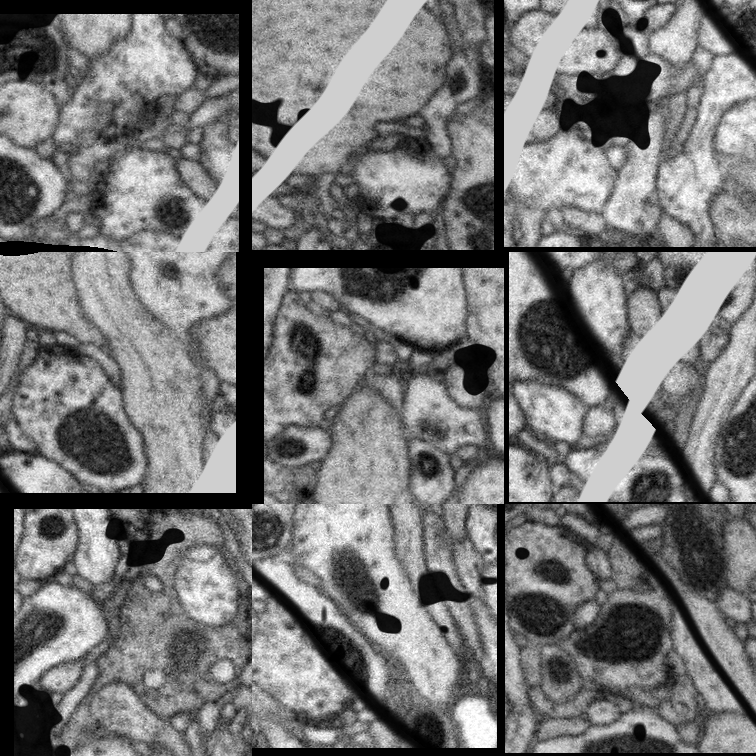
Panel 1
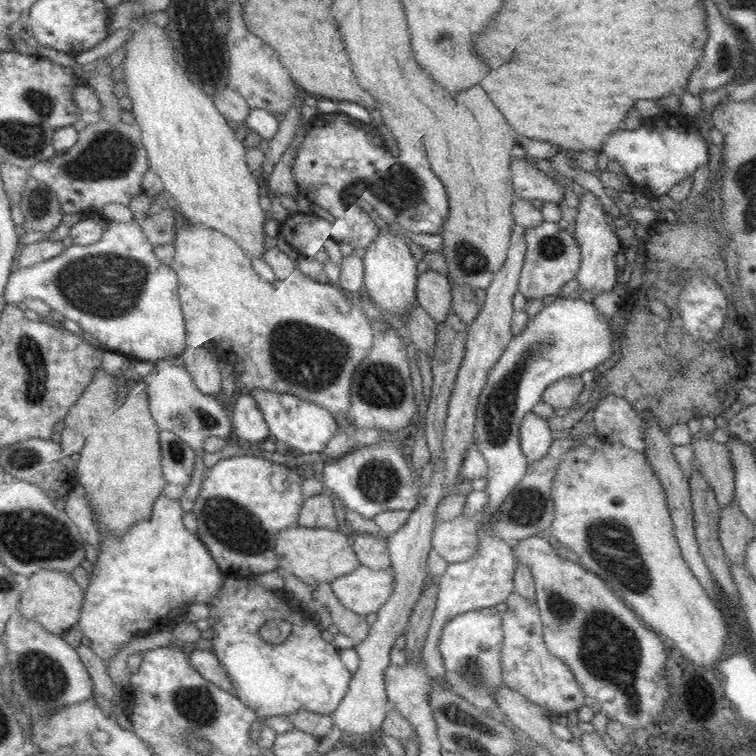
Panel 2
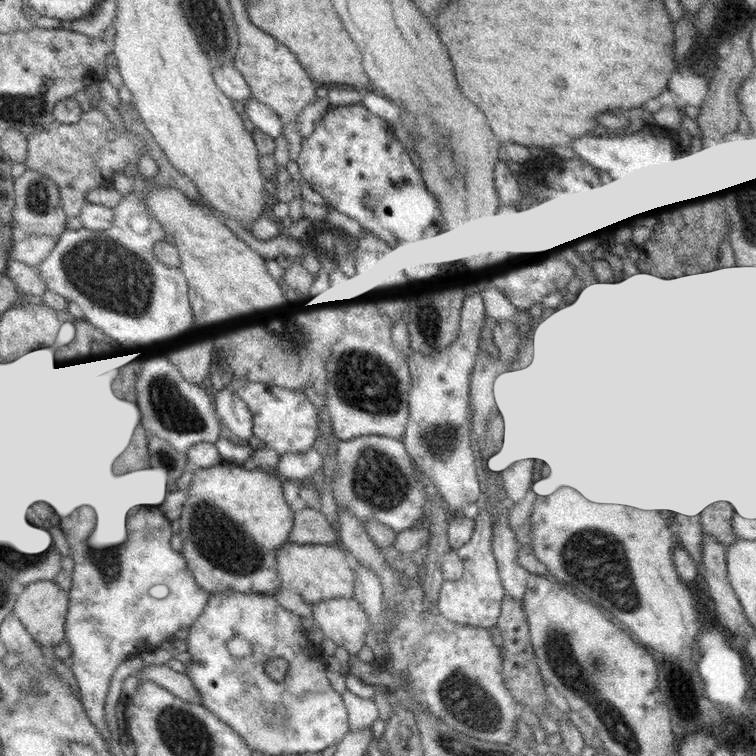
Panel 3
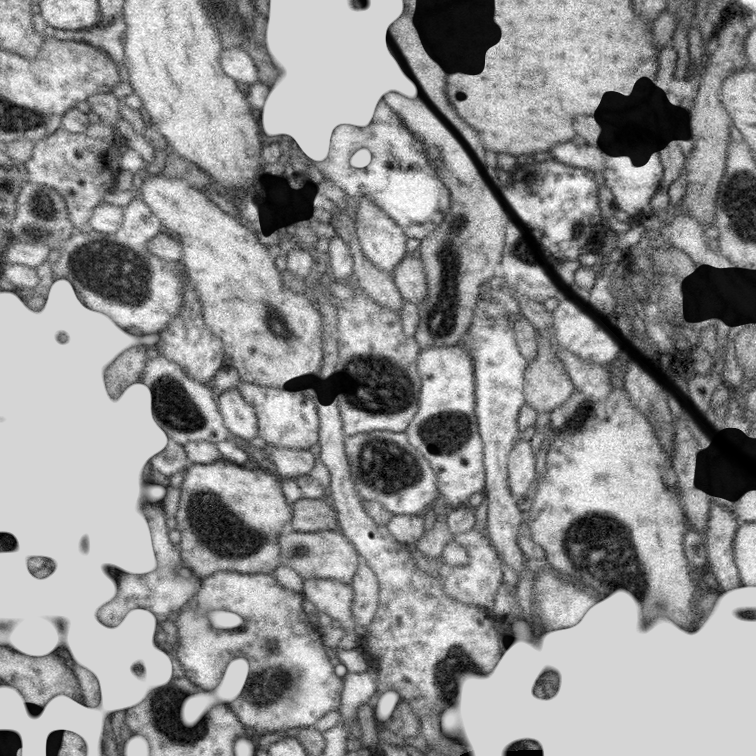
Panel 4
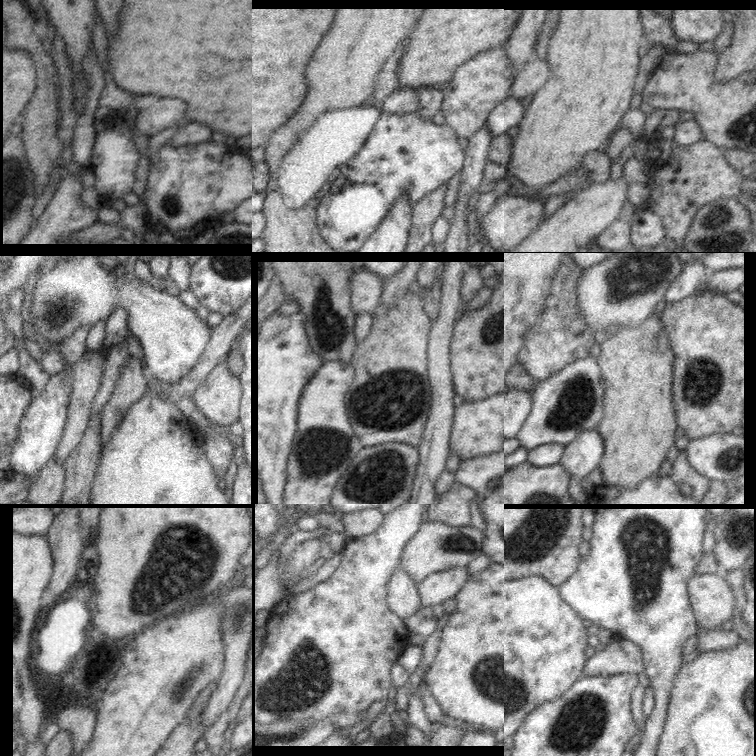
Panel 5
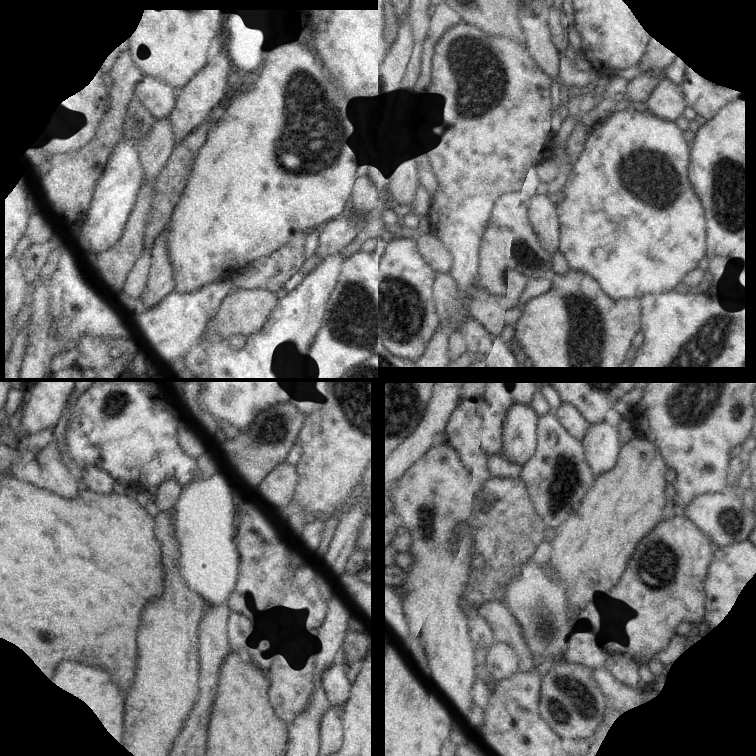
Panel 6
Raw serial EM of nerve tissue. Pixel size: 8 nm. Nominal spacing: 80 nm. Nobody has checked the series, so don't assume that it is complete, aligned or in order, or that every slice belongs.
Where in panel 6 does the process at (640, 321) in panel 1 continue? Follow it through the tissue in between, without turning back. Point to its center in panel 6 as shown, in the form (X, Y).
(277, 489)

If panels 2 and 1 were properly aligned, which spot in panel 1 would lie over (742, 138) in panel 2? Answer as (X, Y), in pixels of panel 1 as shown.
(476, 159)

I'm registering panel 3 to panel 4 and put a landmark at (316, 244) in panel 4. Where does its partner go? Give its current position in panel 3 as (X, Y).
(314, 266)

